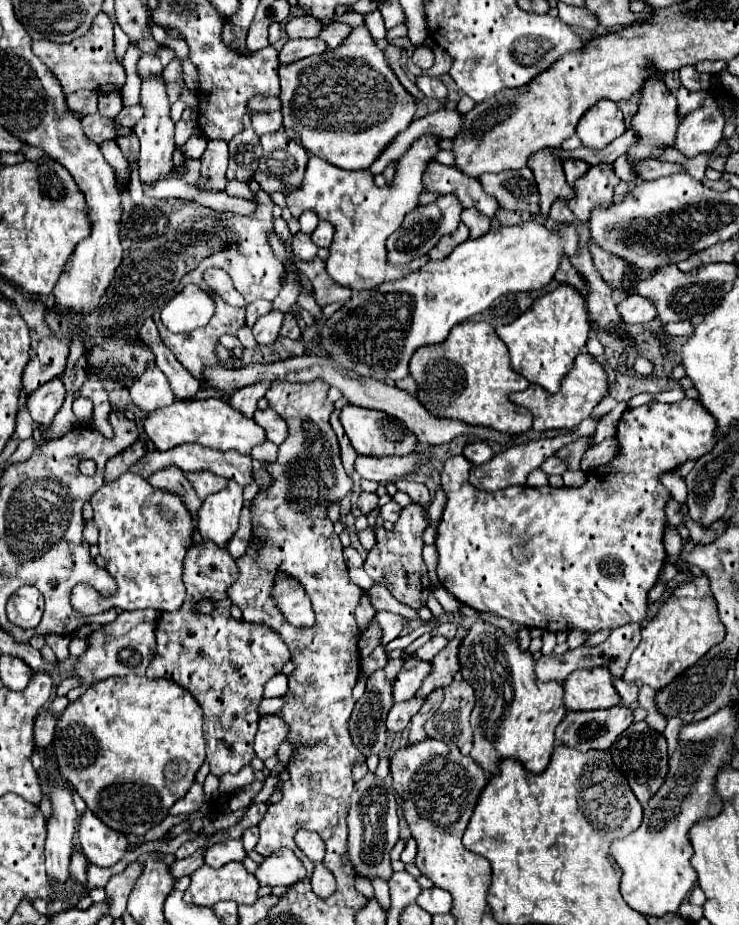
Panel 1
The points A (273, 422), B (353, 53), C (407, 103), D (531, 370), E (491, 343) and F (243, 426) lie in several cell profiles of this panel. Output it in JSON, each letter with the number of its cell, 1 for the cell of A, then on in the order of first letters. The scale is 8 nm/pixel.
{"A":1,"B":2,"C":2,"D":3,"E":4,"F":5}

